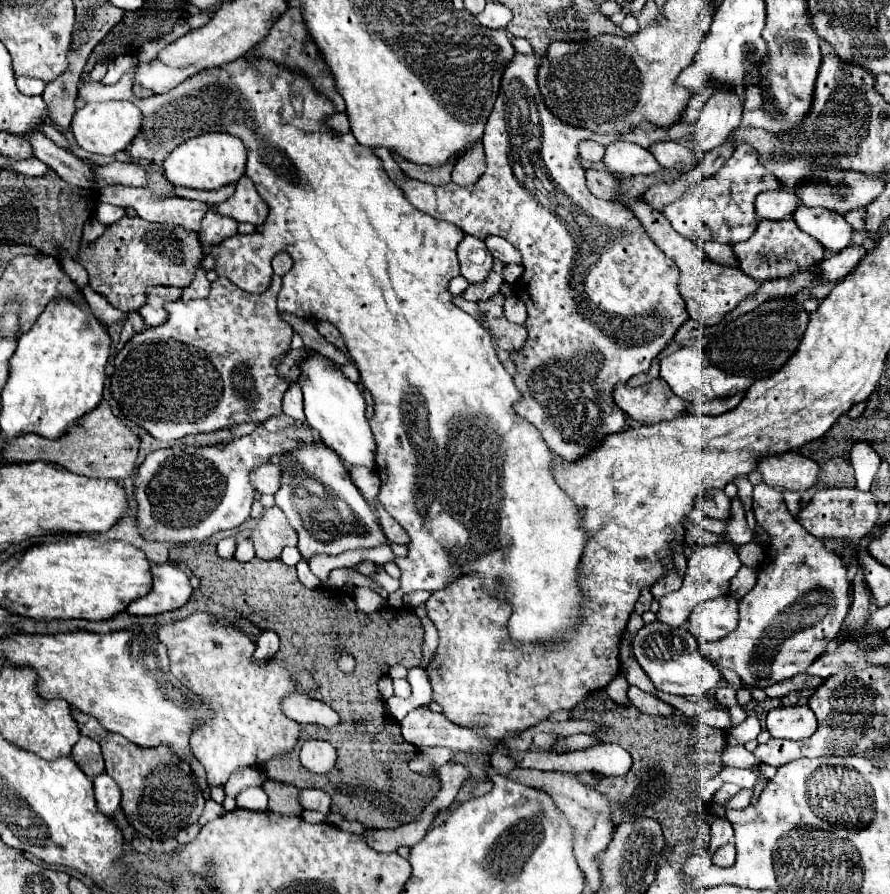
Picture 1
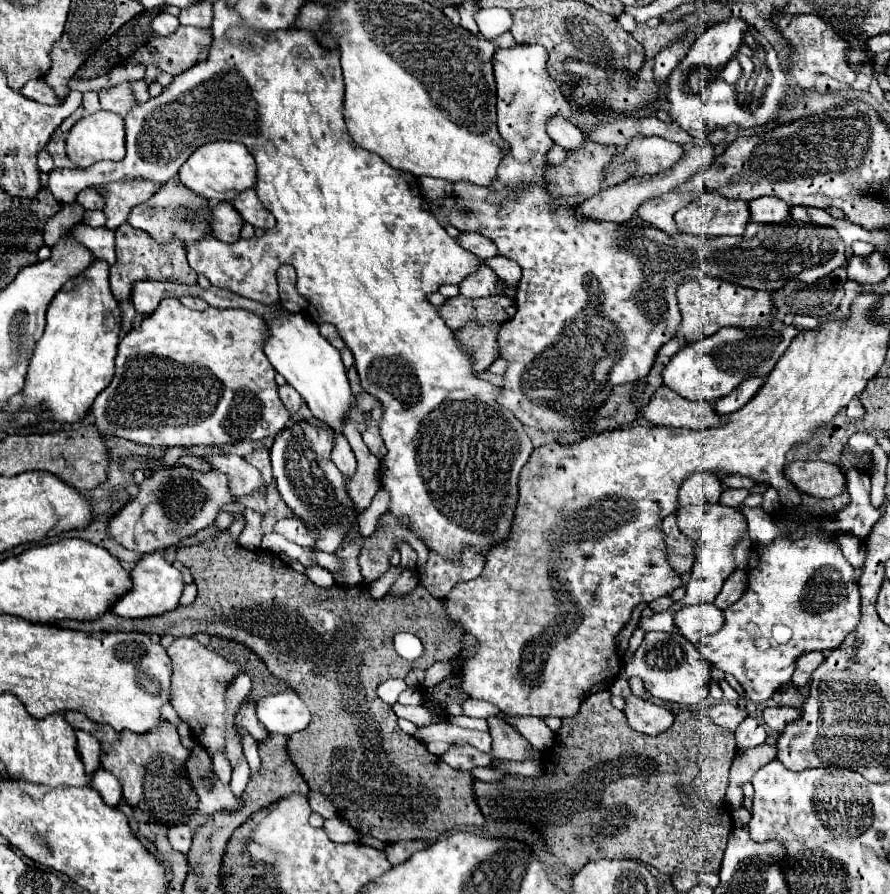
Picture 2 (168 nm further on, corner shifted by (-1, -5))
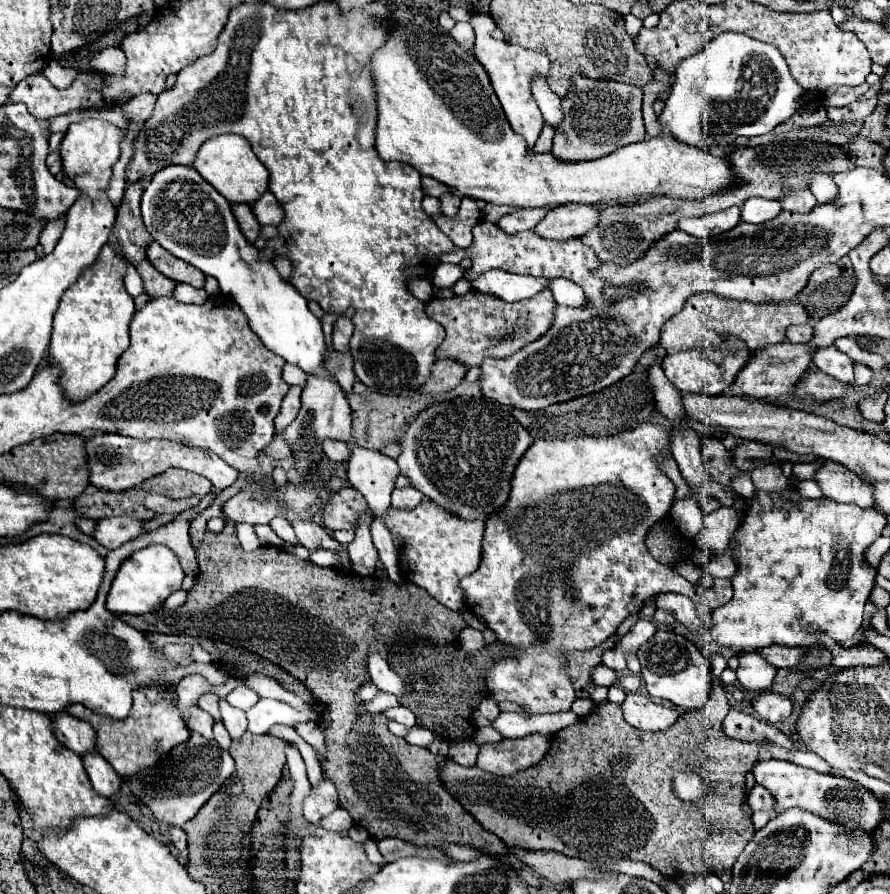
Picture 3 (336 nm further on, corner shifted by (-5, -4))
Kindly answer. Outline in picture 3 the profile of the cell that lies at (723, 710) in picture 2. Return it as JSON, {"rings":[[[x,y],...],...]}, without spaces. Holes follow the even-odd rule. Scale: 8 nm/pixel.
{"rings":[[[731,709],[729,715],[723,721],[723,731],[727,737],[737,739],[737,741],[747,741],[747,743],[769,743],[769,745],[779,745],[785,747],[789,751],[795,749],[795,745],[791,743],[791,739],[781,733],[775,725],[763,723],[759,719],[755,719],[753,715],[747,715],[743,711]]]}

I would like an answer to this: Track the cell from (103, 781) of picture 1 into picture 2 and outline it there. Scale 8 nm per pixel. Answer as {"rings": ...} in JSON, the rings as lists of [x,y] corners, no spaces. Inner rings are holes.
{"rings":[[[99,768],[97,774],[93,774],[91,786],[95,790],[99,790],[99,794],[101,794],[103,802],[107,806],[117,806],[121,802],[121,798],[123,798],[121,796],[121,784],[119,784],[119,780],[111,772],[107,772],[103,768]]]}

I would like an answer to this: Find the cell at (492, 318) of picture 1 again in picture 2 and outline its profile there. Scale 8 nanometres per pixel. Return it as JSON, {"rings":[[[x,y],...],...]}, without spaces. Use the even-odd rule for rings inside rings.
{"rings":[[[467,322],[465,328],[459,330],[457,338],[471,350],[475,372],[485,372],[497,358],[499,358],[499,344],[497,334],[501,324],[477,324]]]}

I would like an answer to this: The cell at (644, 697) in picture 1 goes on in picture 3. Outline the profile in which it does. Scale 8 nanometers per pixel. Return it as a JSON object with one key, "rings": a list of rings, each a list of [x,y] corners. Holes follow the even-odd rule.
{"rings":[[[627,693],[621,703],[625,721],[639,731],[663,731],[677,721],[677,711],[651,701],[643,693]]]}

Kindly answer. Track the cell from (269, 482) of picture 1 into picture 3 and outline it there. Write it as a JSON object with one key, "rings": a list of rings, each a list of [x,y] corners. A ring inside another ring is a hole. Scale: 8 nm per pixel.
{"rings":[[[103,433],[103,435],[93,435],[85,439],[85,453],[87,453],[89,481],[93,483],[93,487],[99,487],[99,489],[111,489],[111,491],[133,489],[135,485],[141,485],[143,481],[147,481],[147,477],[165,473],[169,467],[181,467],[181,469],[199,473],[207,477],[217,491],[223,491],[225,487],[237,481],[237,471],[229,467],[215,453],[201,447],[175,443],[175,441],[161,441],[161,439],[141,441],[141,439],[115,435],[115,433]]]}

